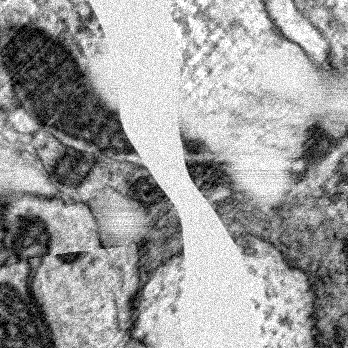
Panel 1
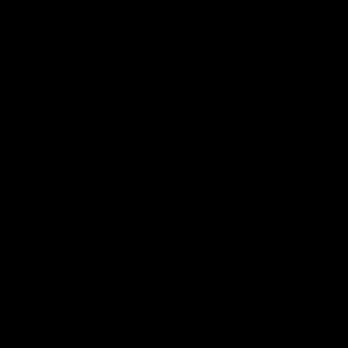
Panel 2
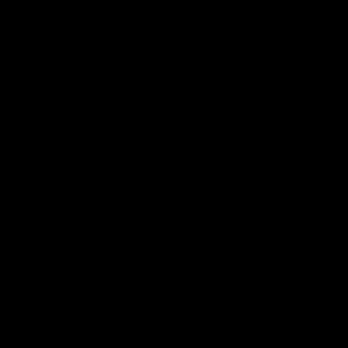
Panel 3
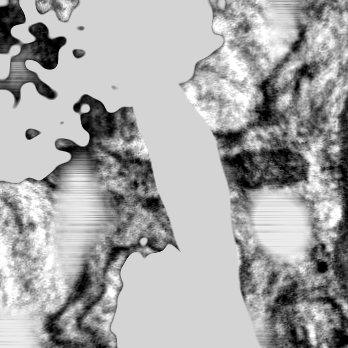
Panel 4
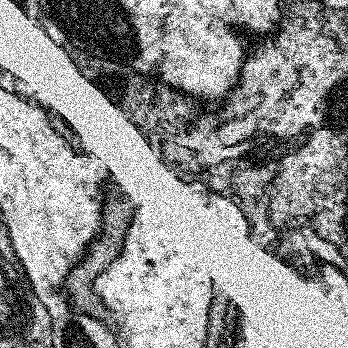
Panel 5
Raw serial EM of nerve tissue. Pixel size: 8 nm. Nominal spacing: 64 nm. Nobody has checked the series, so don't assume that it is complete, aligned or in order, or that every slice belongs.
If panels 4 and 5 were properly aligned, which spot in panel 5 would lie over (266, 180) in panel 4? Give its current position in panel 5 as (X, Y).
(273, 157)

